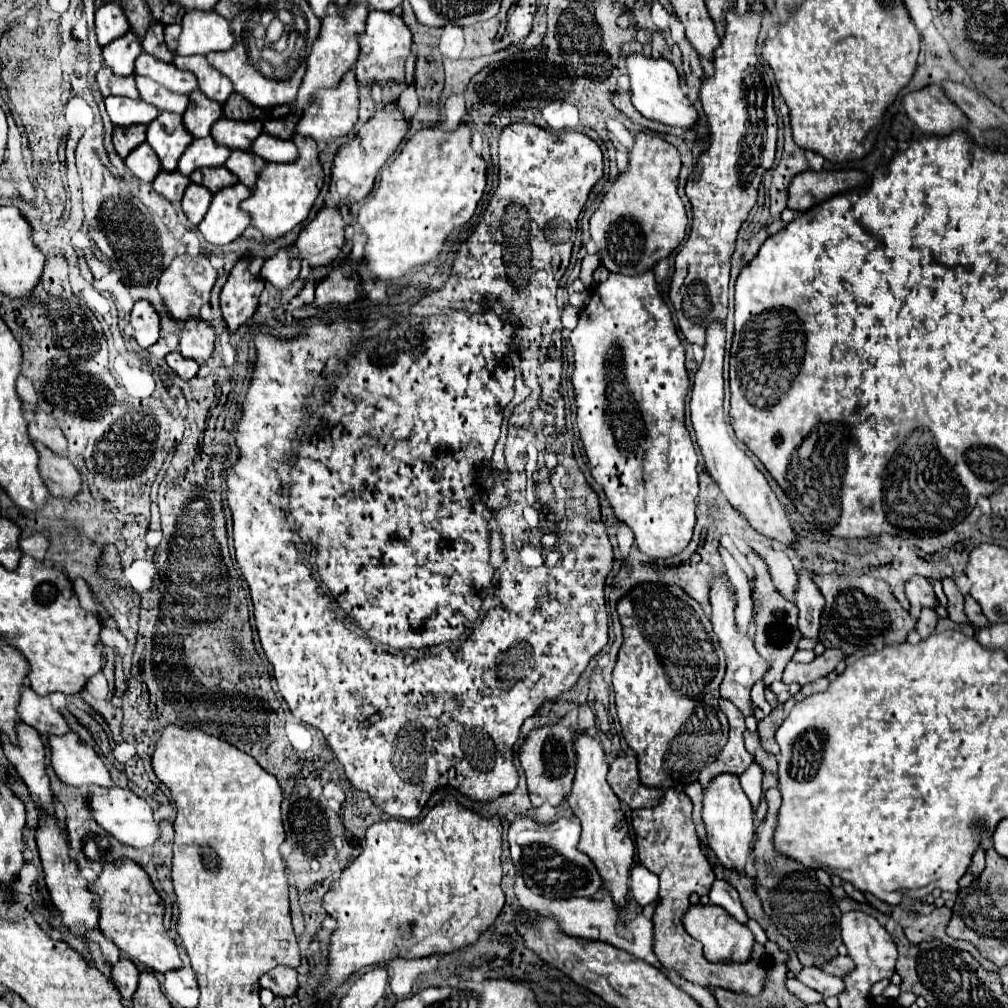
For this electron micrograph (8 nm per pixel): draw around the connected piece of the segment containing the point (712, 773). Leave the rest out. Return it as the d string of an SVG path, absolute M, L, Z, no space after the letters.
M720 697L720 708L728 719L729 738L716 762L700 772L698 782L702 784L702 788L706 788L710 780L720 774L742 774L754 760L754 756L744 748L745 716L726 698Z

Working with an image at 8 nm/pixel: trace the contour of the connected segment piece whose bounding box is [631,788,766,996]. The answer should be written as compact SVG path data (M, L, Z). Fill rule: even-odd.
M668 788L658 806L649 812L631 813L638 860L644 868L660 878L660 902L654 914L654 954L664 968L678 972L682 978L704 988L726 988L746 996L758 996L766 984L766 970L750 960L746 964L710 964L702 956L702 944L694 940L682 924L690 908L690 896L708 894L714 872L706 860L692 822L692 802L684 792Z

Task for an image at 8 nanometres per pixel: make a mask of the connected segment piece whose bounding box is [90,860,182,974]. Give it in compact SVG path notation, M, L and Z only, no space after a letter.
M118 860L104 864L98 880L90 884L90 890L100 896L100 932L120 950L142 962L152 972L166 974L168 970L178 970L182 966L176 942L168 938L162 926L164 906L160 896L152 888L146 872L136 862Z

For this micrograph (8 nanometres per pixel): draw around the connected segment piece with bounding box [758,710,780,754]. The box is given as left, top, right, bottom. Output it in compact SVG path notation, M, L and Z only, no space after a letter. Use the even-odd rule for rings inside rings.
M774 710L770 716L766 716L762 722L758 722L758 734L760 734L760 744L762 744L762 748L764 748L766 752L778 754L780 748L778 748L778 744L776 744L776 740L774 740L774 732L776 732L774 714L776 714L776 710Z

